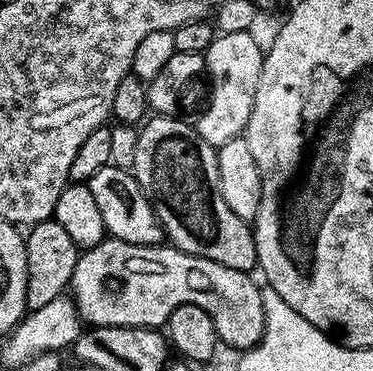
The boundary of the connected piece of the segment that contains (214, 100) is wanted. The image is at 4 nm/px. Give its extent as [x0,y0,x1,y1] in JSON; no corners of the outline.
[195,31,263,146]

